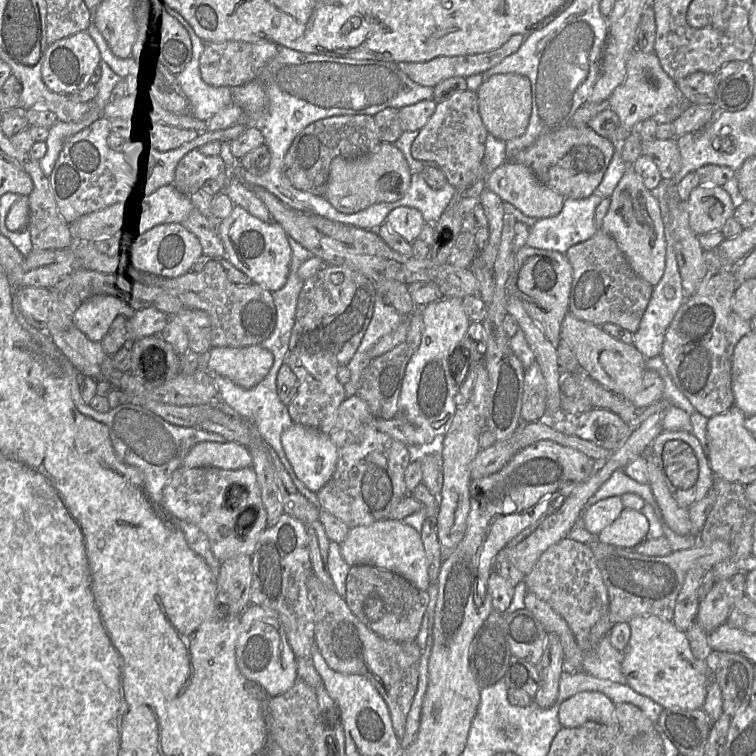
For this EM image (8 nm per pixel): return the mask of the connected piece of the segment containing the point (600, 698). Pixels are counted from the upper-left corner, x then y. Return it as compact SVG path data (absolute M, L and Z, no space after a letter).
M584 691L569 697L561 703L558 719L562 727L575 728L588 721L609 723L615 704L603 693Z

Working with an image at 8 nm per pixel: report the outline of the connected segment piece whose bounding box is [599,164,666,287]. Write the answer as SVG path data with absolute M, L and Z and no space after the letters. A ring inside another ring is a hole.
M632 164L627 165L625 174L609 198L610 206L599 229L615 239L634 272L656 286L663 276L666 261L665 225L658 200L645 187Z

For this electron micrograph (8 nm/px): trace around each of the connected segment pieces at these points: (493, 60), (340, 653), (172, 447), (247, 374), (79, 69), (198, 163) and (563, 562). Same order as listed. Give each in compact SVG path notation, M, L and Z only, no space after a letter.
M513 35L501 47L480 54L441 56L427 62L398 63L399 68L414 82L435 88L441 81L455 76L467 78L484 73L515 53L526 36Z
M313 572L306 586L314 610L314 634L319 652L331 669L364 675L371 681L386 702L394 732L401 740L418 686L420 659L406 653L401 643L384 639L370 630L351 612L344 598L336 590L326 588Z
M68 370L66 374L70 397L74 406L81 414L108 427L114 451L123 462L140 470L144 491L152 503L162 506L163 488L173 472L182 466L185 456L194 445L203 441L219 443L227 441L218 433L208 432L197 427L172 424L152 411L131 402L110 408L109 411L104 413L97 412L83 403L77 378Z
M253 345L248 347L212 347L208 352L207 370L213 375L226 377L244 389L259 384L269 373L274 356L271 351Z
M81 31L48 45L41 66L41 76L47 88L54 93L69 95L85 88L99 66L100 53L87 31Z
M194 149L179 162L174 184L183 193L192 195L209 179L222 181L225 188L231 177L230 169L220 155L207 156L200 150Z
M568 537L560 540L542 553L524 581L528 591L549 604L567 622L584 653L593 649L589 633L607 611L609 597L590 545Z

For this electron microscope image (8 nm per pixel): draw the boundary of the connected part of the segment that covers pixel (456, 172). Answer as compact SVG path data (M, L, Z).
M466 89L437 103L428 122L419 130L412 144L415 159L434 163L445 174L457 192L463 192L479 179L485 180L483 159L488 131L483 124L478 109L477 92Z

